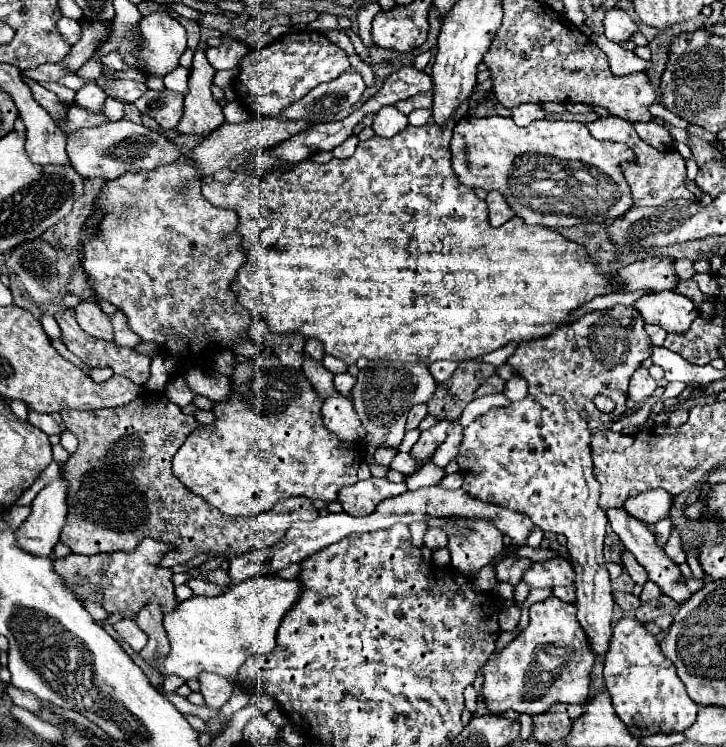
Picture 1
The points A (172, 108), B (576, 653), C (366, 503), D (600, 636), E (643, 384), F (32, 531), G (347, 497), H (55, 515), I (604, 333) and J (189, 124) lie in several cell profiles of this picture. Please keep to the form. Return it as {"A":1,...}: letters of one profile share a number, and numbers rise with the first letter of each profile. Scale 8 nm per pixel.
{"A":1,"B":2,"C":3,"D":4,"E":5,"F":6,"G":3,"H":6,"I":7,"J":8}

